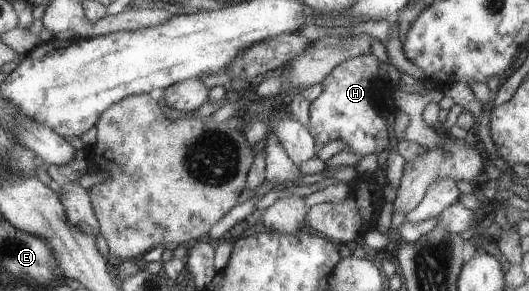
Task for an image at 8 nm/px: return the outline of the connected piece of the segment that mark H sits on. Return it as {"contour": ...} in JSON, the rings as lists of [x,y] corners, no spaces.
{"contour":[[[369,54],[359,56],[338,65],[322,83],[323,93],[310,103],[309,129],[319,146],[335,139],[345,143],[344,151],[365,157],[371,153],[383,153],[389,149],[389,123],[383,110],[385,96],[390,92],[389,81],[380,74],[383,60]]]}

